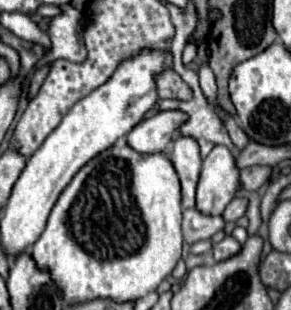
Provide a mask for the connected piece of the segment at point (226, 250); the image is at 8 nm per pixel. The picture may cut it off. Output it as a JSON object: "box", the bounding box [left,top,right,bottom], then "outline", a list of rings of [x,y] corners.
{"box":[214,236,240,262],"outline":[[[226,236],[222,242],[214,244],[214,260],[222,262],[222,260],[234,256],[238,250],[240,250],[240,244],[232,236]]]}

